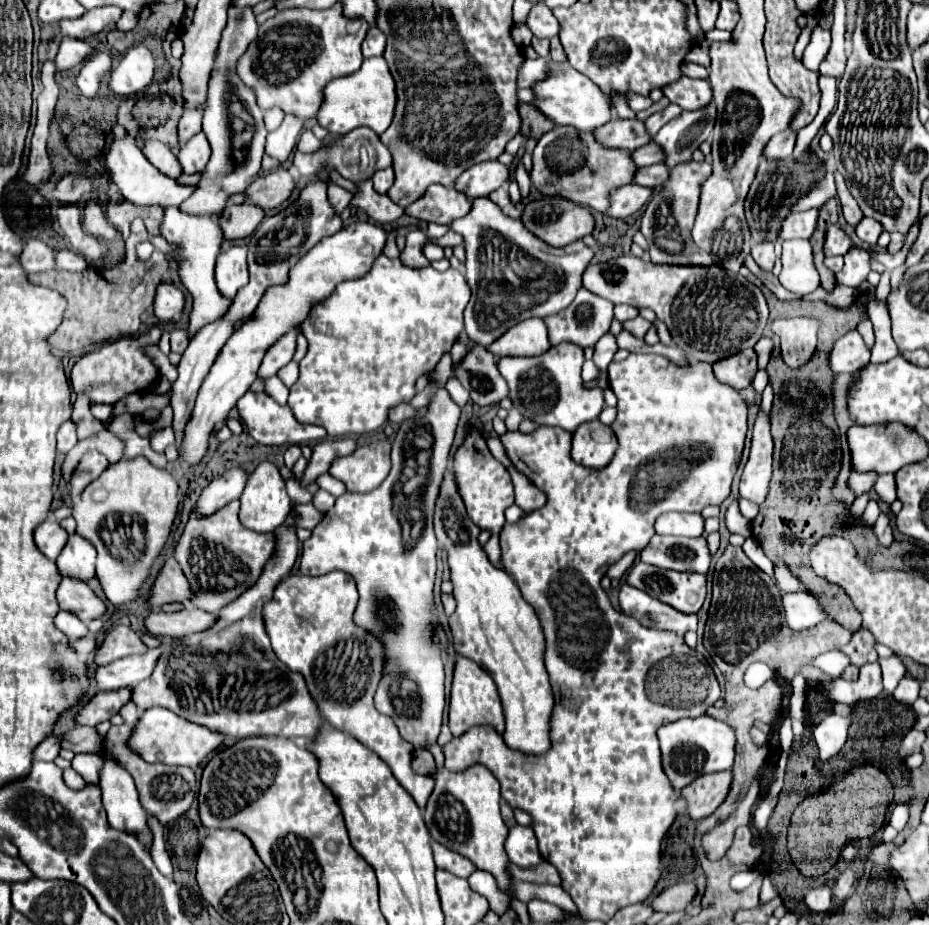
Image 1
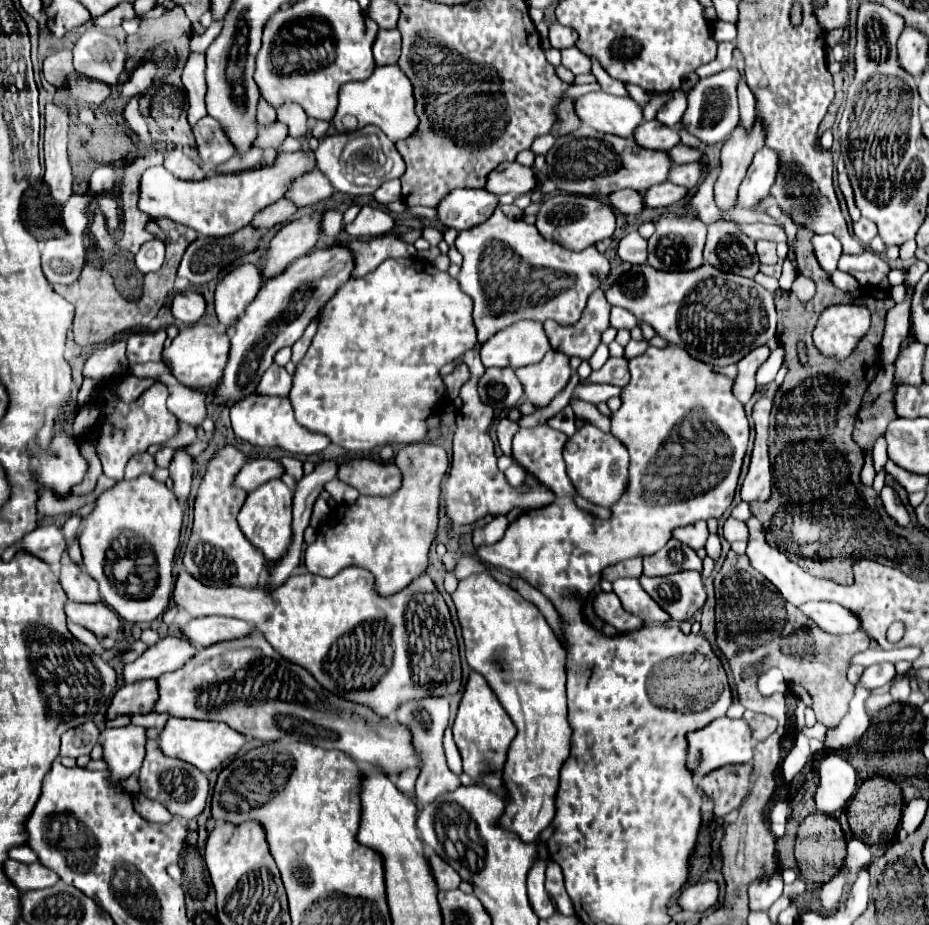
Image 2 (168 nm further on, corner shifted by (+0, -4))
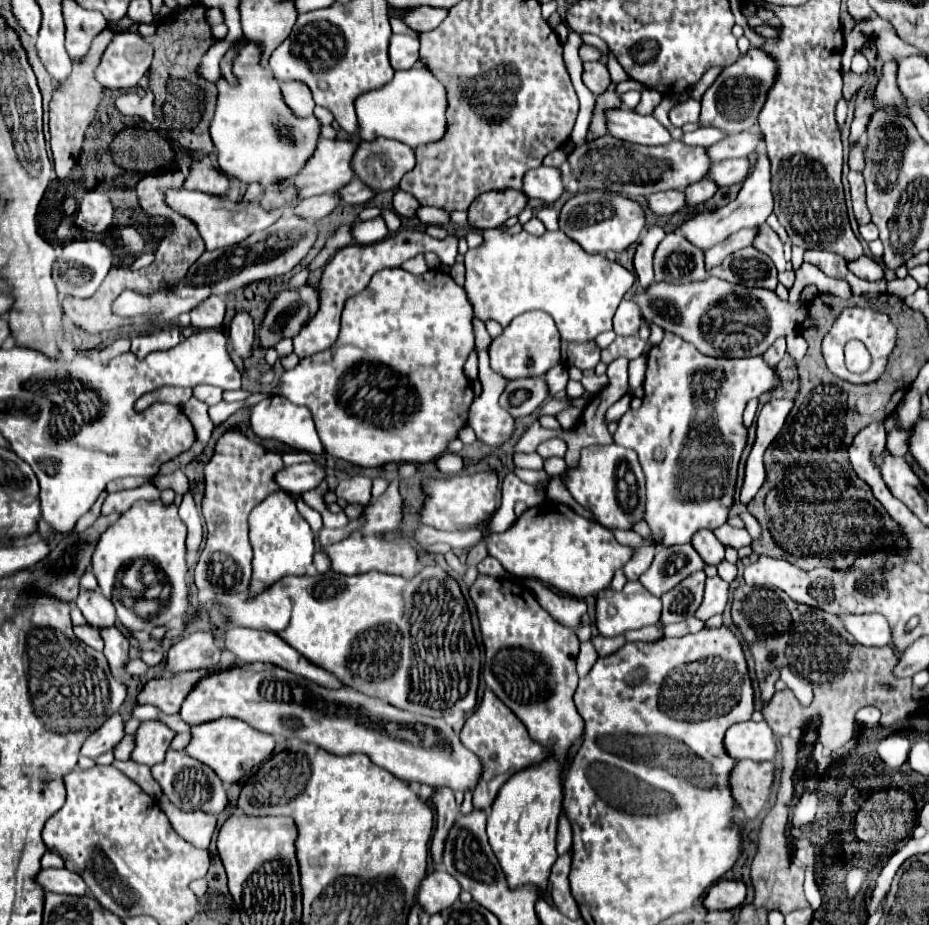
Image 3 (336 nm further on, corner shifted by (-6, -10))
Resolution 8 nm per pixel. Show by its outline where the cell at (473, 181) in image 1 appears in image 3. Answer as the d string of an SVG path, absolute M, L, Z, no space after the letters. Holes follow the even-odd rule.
M540 166L534 172L528 172L522 190L526 192L526 196L540 198L546 204L556 202L564 194L564 182L562 182L560 170L558 168Z

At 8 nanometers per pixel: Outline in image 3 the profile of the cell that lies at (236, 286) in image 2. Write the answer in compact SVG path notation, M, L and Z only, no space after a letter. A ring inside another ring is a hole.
M238 312L230 324L230 340L242 360L252 356L254 350L254 322L246 312Z

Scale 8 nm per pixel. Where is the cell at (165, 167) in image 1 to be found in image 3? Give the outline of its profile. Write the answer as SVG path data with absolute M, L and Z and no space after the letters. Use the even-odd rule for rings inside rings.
M202 160L202 162L194 162L190 176L184 182L184 186L188 190L206 192L206 194L212 194L212 196L226 196L226 192L230 188L230 180L212 162Z

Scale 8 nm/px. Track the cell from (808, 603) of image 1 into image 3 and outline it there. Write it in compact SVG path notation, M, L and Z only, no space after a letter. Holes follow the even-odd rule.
M860 614L860 616L840 616L846 630L864 646L888 646L892 642L892 632L882 614Z

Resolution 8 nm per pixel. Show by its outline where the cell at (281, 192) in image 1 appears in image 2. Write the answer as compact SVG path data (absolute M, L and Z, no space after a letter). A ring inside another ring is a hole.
M310 170L288 186L288 194L284 194L284 198L296 202L296 206L314 206L330 198L332 192L334 188L328 178L324 178L318 170Z

